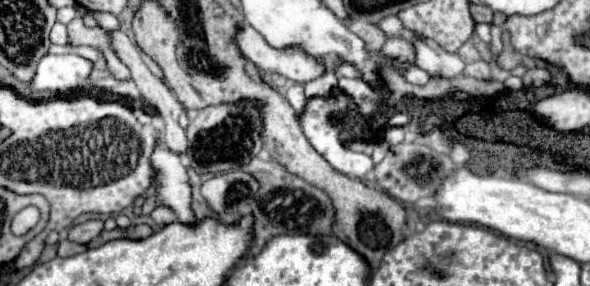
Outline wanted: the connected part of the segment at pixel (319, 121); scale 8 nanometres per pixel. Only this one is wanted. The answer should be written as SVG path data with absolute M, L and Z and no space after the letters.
M338 92L338 94L332 94L332 96L314 96L308 100L304 112L298 116L300 124L302 124L302 130L308 138L308 142L314 146L314 149L318 154L322 154L329 164L332 164L332 168L336 168L338 172L346 174L346 176L352 176L352 178L364 178L368 176L372 170L374 170L374 162L368 154L362 154L362 152L352 152L348 148L344 148L339 139L339 135L344 128L346 120L348 120L348 112L350 112L350 106L348 106L348 96L344 92Z

